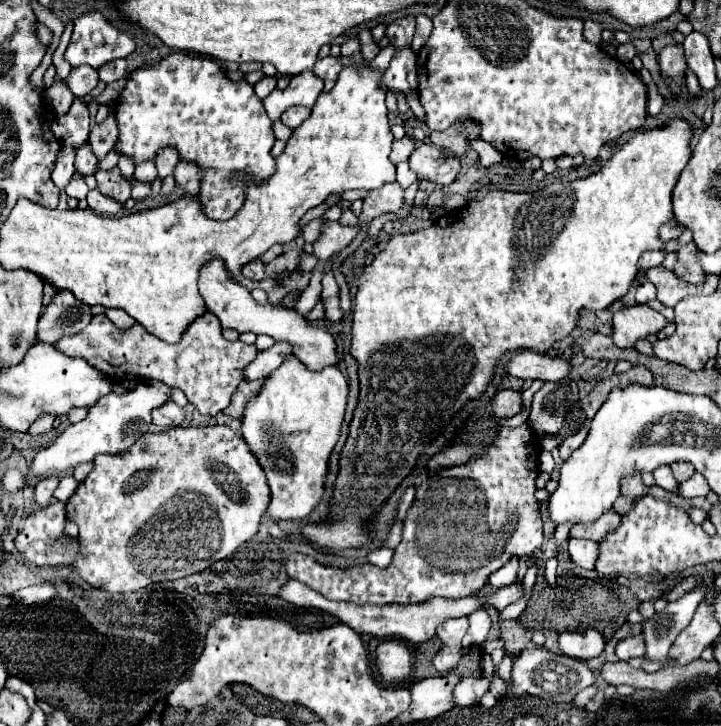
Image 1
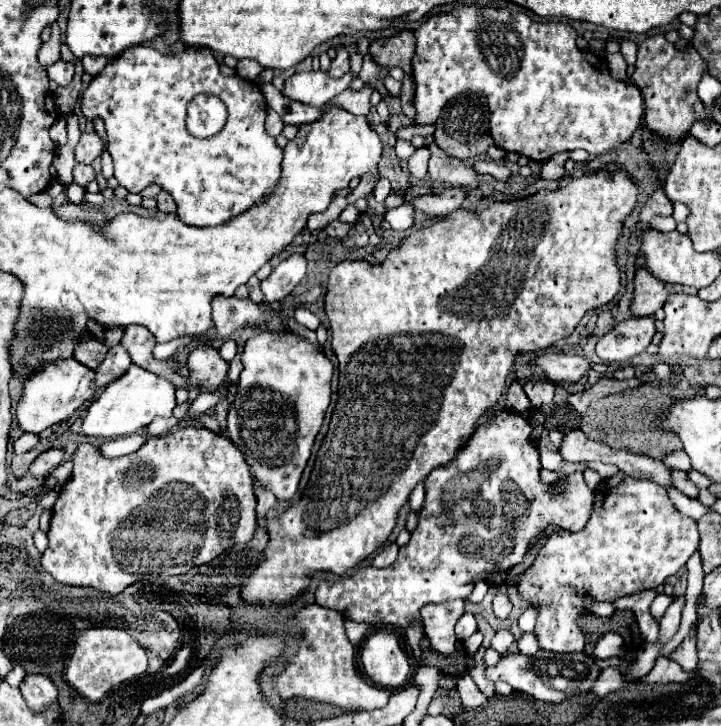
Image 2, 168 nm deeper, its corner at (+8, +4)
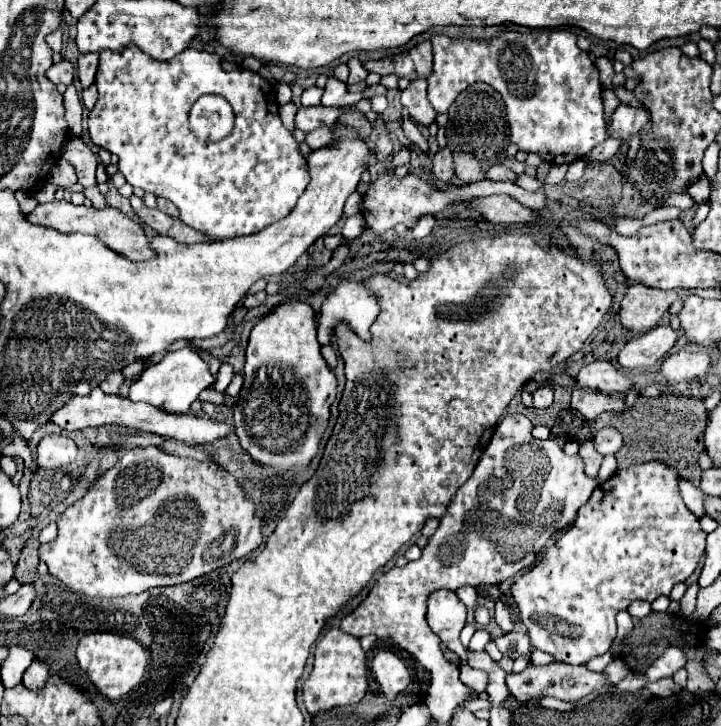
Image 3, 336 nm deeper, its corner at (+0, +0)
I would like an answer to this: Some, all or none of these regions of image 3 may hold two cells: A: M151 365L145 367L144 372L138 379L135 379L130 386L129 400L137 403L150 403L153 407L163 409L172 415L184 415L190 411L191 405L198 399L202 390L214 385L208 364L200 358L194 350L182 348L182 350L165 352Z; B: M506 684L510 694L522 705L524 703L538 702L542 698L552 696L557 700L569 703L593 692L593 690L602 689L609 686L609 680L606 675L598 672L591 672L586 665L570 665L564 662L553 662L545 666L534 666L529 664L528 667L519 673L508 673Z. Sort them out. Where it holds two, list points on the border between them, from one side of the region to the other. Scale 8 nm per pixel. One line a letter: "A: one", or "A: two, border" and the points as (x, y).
A: one
B: one

